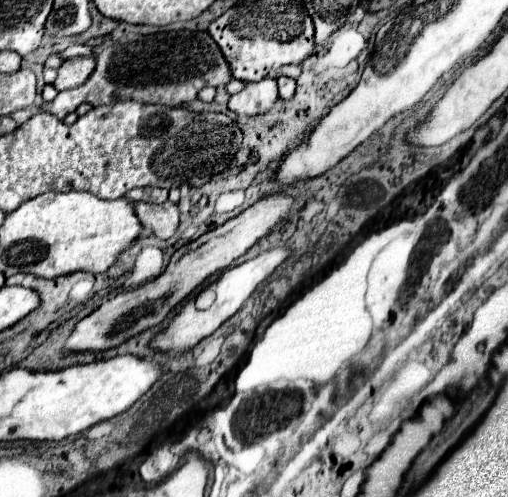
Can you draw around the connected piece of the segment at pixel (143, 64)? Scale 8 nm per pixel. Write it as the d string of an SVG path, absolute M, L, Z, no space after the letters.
M172 31L158 35L136 35L130 33L96 55L96 71L90 79L76 89L66 89L52 101L42 103L42 111L64 119L68 113L76 111L82 101L94 107L110 105L116 101L142 101L142 103L162 103L168 107L194 101L196 93L210 85L226 85L230 81L230 67L216 45L216 41L206 31Z

